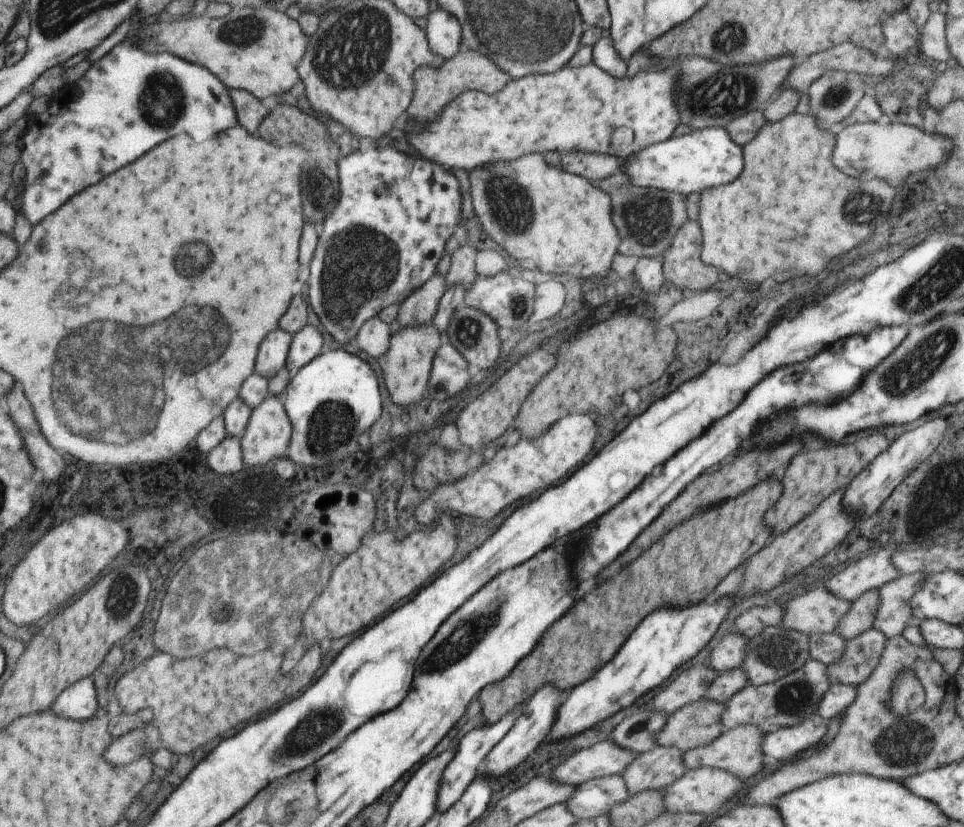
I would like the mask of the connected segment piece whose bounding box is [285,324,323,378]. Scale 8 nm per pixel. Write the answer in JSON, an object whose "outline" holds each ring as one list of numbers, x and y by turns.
{"outline":[[308,325,293,336,285,362,289,377,296,376,298,370,306,366,322,352,323,338,316,328]]}

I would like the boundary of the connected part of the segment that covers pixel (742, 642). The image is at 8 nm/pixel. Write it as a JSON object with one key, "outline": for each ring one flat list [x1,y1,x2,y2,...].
{"outline":[[738,630,728,633,715,648,710,651,710,664,708,666,710,666,712,670,716,669,717,674,741,667,747,655,747,644,748,638,740,634]]}

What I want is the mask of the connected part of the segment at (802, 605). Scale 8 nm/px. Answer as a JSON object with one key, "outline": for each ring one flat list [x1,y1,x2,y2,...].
{"outline":[[824,586,814,588,784,604,782,626,809,636,832,633,851,604]]}

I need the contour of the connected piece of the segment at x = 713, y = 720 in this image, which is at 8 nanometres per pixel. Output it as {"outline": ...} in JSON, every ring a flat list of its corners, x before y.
{"outline":[[702,698,688,706,673,712,666,726,657,734,657,744,660,747,676,747,683,753,700,747,705,747,726,731,721,721,725,704,710,698]]}

